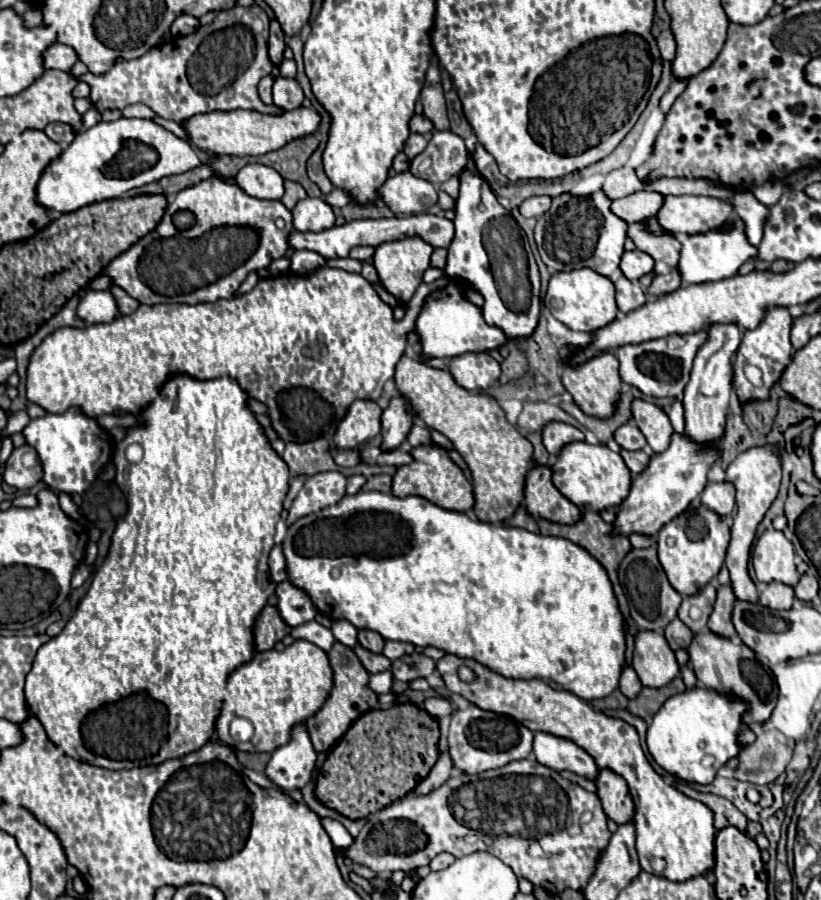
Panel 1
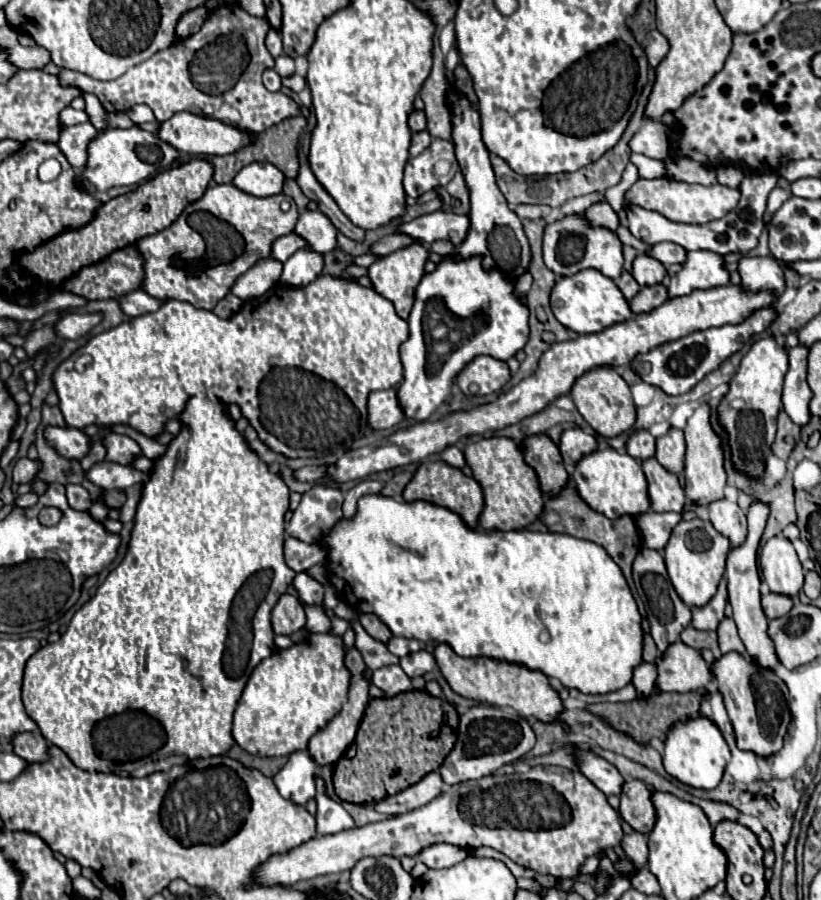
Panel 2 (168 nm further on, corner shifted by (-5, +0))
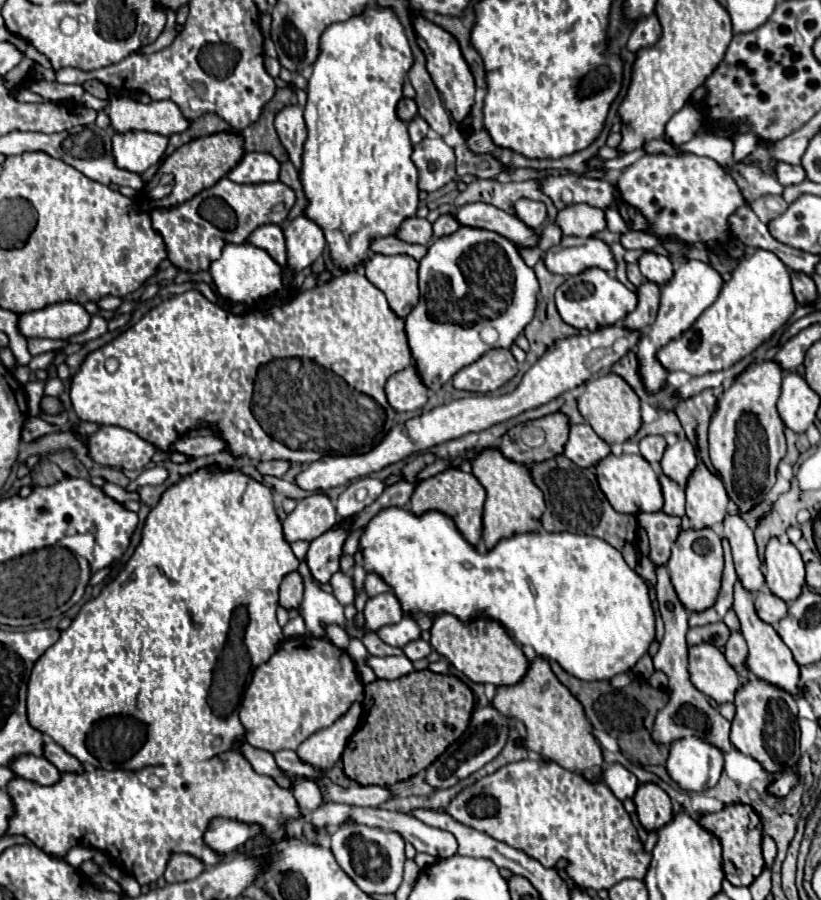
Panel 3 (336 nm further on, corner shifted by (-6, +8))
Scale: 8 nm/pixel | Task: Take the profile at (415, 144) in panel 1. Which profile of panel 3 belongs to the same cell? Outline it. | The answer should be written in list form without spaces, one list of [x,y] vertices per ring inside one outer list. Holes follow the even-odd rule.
[[[416,115],[416,119],[412,119],[410,123],[408,123],[408,133],[410,133],[410,139],[412,139],[412,143],[416,145],[416,143],[420,143],[426,135],[428,135],[428,123],[420,117],[420,115]]]

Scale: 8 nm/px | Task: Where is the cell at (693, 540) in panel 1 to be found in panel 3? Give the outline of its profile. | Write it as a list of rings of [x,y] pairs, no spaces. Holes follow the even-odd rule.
[[[710,527],[702,529],[686,529],[680,531],[678,539],[674,541],[672,555],[668,561],[668,571],[672,585],[682,601],[682,605],[688,611],[704,611],[712,607],[716,601],[718,589],[720,589],[720,577],[722,577],[722,567],[724,567],[724,557],[722,557],[722,541],[718,533]]]

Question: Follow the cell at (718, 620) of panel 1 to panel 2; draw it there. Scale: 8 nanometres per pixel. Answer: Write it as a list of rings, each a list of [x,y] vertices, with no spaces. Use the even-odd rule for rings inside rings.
[[[723,619],[717,633],[719,633],[719,647],[721,647],[723,655],[729,653],[729,651],[739,651],[741,655],[745,653],[745,647],[739,639],[739,633],[737,633],[737,627],[735,627],[733,619]]]

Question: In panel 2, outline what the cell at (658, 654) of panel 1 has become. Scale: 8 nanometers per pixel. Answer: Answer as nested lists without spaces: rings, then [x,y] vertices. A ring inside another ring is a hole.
[[[683,641],[669,645],[663,657],[657,657],[657,687],[661,691],[705,691],[707,683],[713,679],[711,667]]]

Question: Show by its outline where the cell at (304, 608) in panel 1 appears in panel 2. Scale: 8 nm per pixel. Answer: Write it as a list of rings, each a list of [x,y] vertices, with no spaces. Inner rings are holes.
[[[305,571],[297,573],[293,585],[295,585],[297,593],[299,593],[299,599],[301,599],[305,605],[323,603],[323,585],[321,585],[319,581],[315,581],[309,573],[305,573]]]

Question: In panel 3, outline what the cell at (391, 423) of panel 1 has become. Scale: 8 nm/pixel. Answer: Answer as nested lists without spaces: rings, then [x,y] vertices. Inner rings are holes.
[[[460,227],[456,233],[436,239],[426,257],[420,261],[420,301],[406,317],[406,337],[408,347],[414,359],[414,367],[422,379],[422,383],[438,391],[446,381],[450,381],[462,367],[478,361],[490,349],[510,349],[516,337],[524,331],[524,327],[532,321],[536,309],[538,295],[538,279],[534,269],[530,269],[516,251],[516,245],[502,235],[492,231],[476,231],[470,227]],[[492,327],[496,331],[496,341],[486,343],[482,339],[482,331]]]

